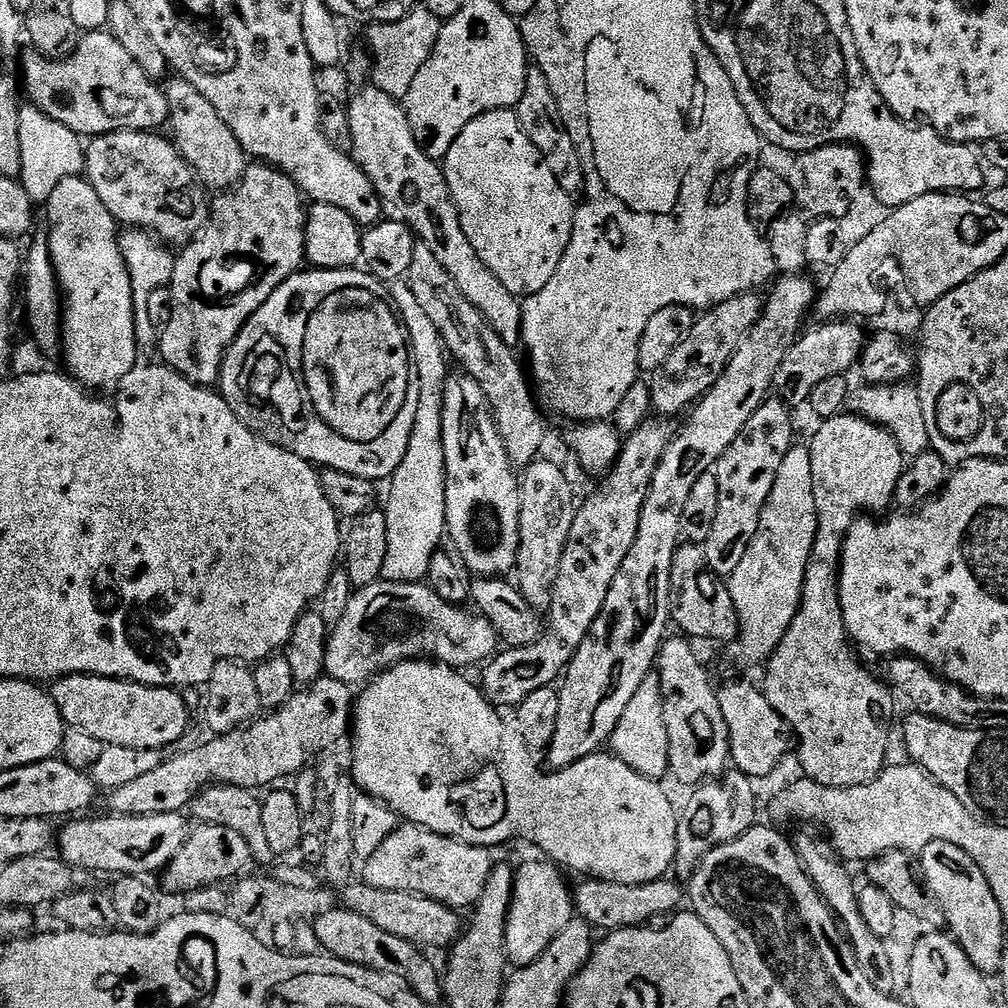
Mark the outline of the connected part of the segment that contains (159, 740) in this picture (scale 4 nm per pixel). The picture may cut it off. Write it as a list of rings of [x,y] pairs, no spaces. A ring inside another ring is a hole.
[[[87,674],[83,676],[66,676],[57,679],[55,683],[51,685],[50,695],[53,702],[56,704],[60,711],[60,716],[64,719],[65,725],[69,729],[72,728],[76,732],[81,732],[84,736],[89,736],[92,740],[97,740],[97,745],[100,746],[128,746],[130,750],[150,750],[151,748],[159,748],[161,750],[167,749],[167,744],[172,744],[179,738],[183,732],[187,733],[190,728],[190,708],[189,705],[184,705],[184,700],[180,696],[175,696],[173,689],[168,686],[149,686],[146,684],[138,684],[135,682],[129,682],[123,678],[113,678],[110,676],[89,676]]]

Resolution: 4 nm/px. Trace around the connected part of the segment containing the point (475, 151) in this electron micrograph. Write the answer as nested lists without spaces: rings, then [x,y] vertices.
[[[511,111],[487,112],[474,118],[460,131],[442,161],[444,184],[460,219],[463,243],[472,247],[469,248],[471,255],[495,283],[497,280],[510,295],[519,298],[533,296],[546,286],[546,282],[550,282],[554,270],[558,270],[570,227],[565,209],[561,208],[554,194],[550,194],[550,186],[546,186],[535,159],[524,153],[524,143],[524,135],[517,128],[516,117]]]

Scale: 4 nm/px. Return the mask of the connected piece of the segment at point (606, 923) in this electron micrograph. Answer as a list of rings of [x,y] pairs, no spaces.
[[[665,879],[640,885],[610,884],[604,881],[587,881],[574,896],[575,916],[591,929],[601,932],[622,928],[641,927],[650,919],[672,911],[676,906],[677,888]]]

